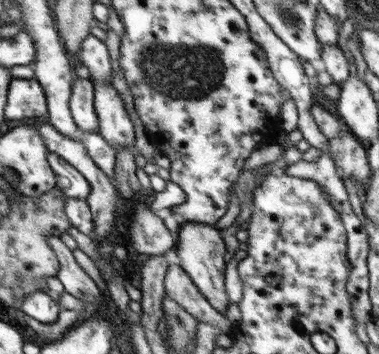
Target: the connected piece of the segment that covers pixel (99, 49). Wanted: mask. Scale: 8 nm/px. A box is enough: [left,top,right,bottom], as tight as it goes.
[79,35,111,83]

